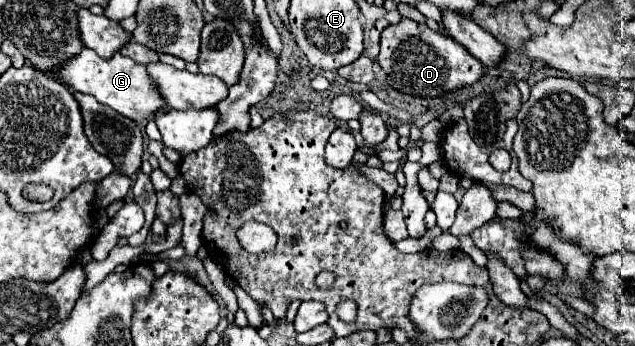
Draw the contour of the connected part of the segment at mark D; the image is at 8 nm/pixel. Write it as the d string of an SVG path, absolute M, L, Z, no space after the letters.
M402 18L398 24L388 26L380 38L380 54L376 58L380 68L388 74L386 84L402 94L420 98L438 98L462 86L472 86L484 76L484 66L450 36L430 30L426 24L416 24Z

